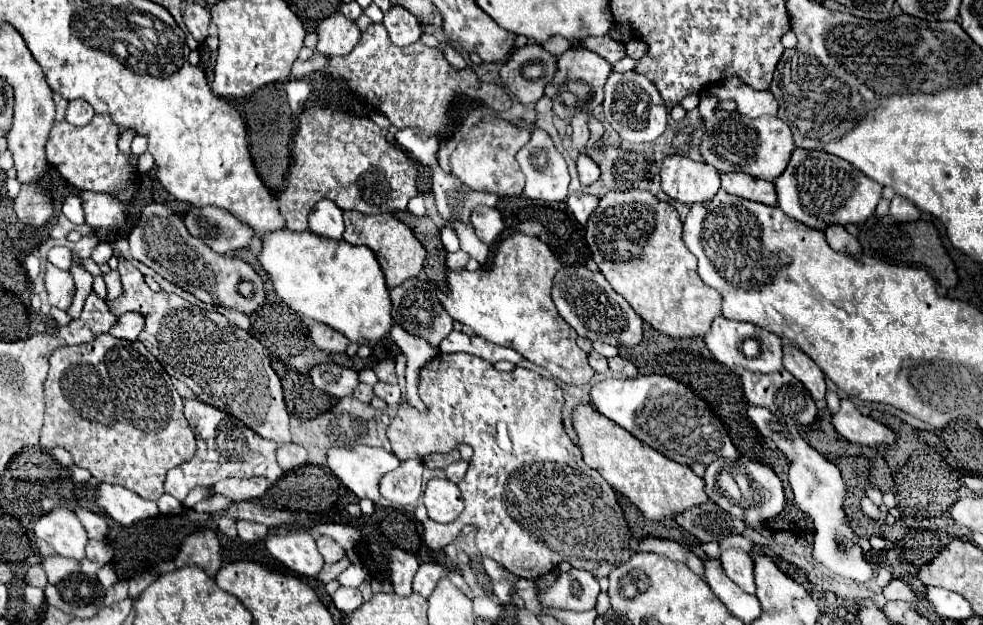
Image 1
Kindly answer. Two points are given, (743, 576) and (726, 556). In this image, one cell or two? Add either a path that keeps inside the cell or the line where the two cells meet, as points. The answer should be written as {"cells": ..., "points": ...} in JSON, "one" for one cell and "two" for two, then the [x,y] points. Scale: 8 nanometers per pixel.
{"cells":"one","points":[[746,574]]}

